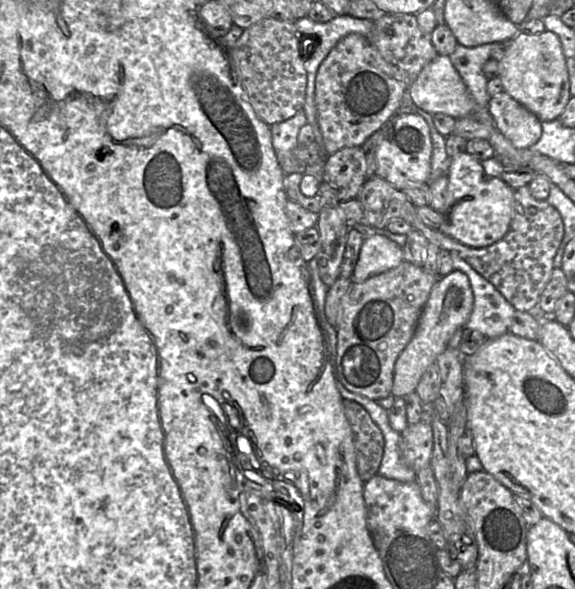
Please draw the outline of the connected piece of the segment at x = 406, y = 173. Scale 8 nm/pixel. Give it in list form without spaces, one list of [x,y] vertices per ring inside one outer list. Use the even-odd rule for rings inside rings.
[[[417,113],[396,114],[385,125],[385,136],[377,149],[376,175],[398,190],[427,182],[431,171],[432,141],[427,122]]]

